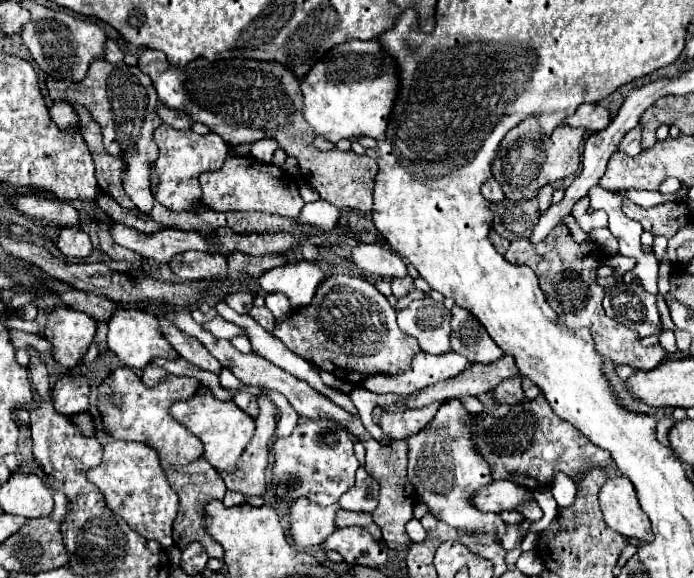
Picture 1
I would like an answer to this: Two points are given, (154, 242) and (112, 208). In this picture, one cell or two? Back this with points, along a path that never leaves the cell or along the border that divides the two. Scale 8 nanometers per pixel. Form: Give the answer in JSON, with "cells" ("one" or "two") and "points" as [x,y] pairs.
{"cells":"two","points":[[110,223],[127,225],[128,227],[133,227],[139,229],[140,231],[148,233],[157,233],[158,231],[161,231],[163,228],[167,228]]}

